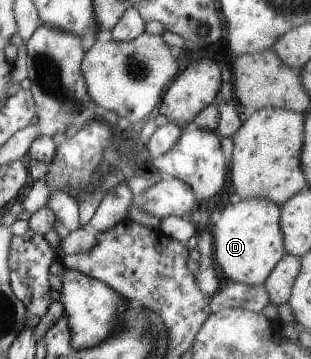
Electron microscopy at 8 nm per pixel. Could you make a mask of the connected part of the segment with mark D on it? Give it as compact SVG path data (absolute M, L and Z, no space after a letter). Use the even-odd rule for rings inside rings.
M267 198L241 199L228 204L218 222L209 224L214 243L215 265L235 282L261 285L286 254L280 226L281 208Z

